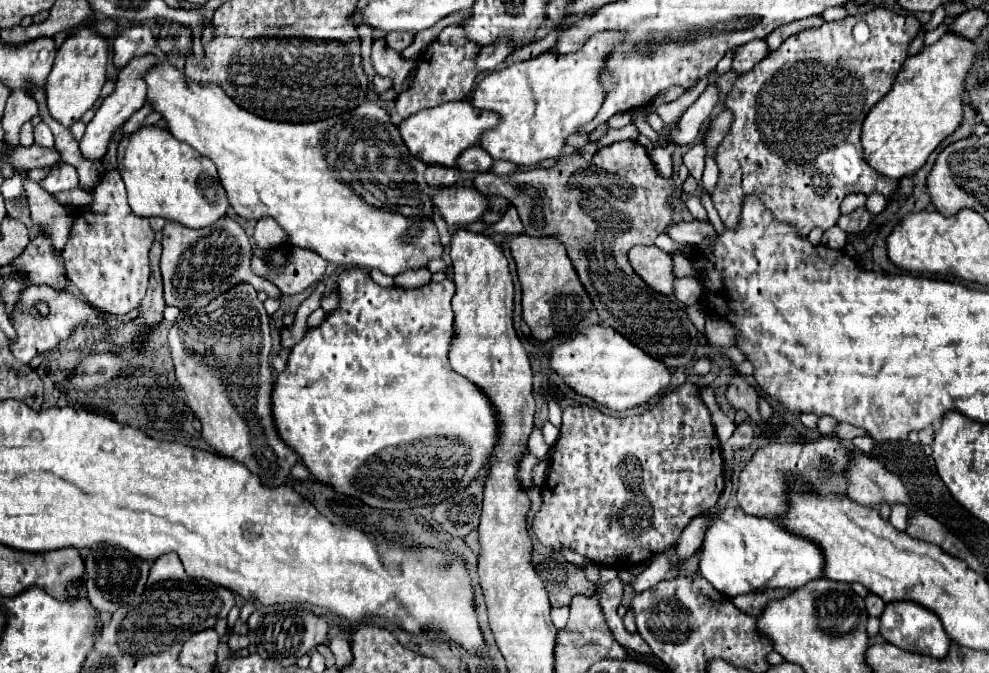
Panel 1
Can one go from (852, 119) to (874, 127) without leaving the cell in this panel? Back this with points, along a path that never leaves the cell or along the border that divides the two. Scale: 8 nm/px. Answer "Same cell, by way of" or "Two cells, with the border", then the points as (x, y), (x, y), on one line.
Two cells, with the border (864, 153), (860, 141), (862, 127), (865, 118), (867, 117), (867, 114), (871, 111), (871, 108), (874, 108), (875, 104), (878, 104), (880, 100)

